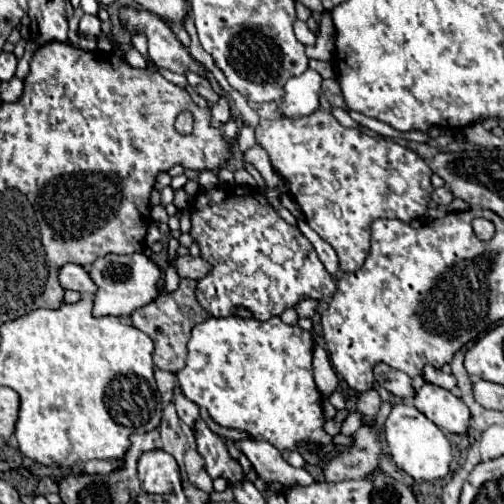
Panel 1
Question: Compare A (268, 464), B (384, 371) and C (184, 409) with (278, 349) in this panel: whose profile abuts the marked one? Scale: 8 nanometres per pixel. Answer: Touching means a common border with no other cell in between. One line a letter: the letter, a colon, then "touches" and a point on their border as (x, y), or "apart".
A: touches (266, 442)
B: apart
C: touches (189, 398)

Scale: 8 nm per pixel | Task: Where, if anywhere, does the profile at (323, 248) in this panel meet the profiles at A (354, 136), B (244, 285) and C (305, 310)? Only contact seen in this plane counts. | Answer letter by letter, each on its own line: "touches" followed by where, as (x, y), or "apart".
A: touches (324, 240)
B: touches (316, 253)
C: apart

